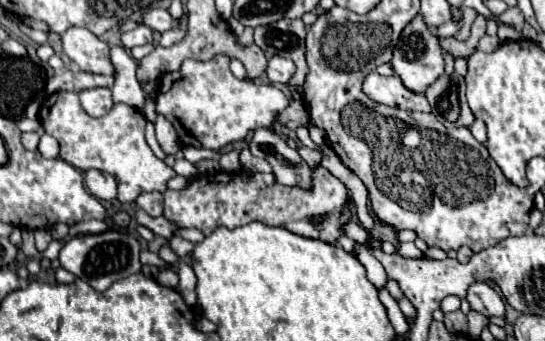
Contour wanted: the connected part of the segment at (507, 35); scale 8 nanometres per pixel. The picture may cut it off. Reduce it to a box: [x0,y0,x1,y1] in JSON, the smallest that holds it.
[498,25,524,42]

